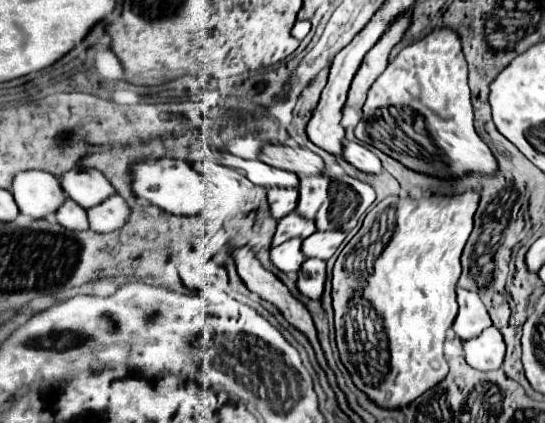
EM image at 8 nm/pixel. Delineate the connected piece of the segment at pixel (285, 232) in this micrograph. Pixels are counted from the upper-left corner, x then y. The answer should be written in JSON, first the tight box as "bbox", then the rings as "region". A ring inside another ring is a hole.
{"bbox":[272,211,316,245],"region":[[[296,211],[294,213],[288,213],[286,217],[282,217],[282,221],[278,221],[278,227],[276,227],[276,233],[274,233],[274,239],[272,239],[272,245],[280,245],[292,237],[308,237],[316,231],[314,227],[314,221],[310,219],[304,219],[300,217]]]}

